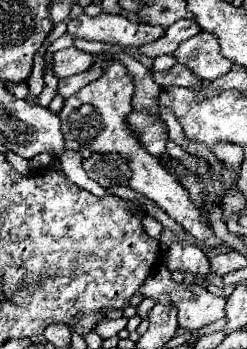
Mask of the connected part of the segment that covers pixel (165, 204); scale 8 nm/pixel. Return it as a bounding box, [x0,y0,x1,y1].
[58,58,222,246]

